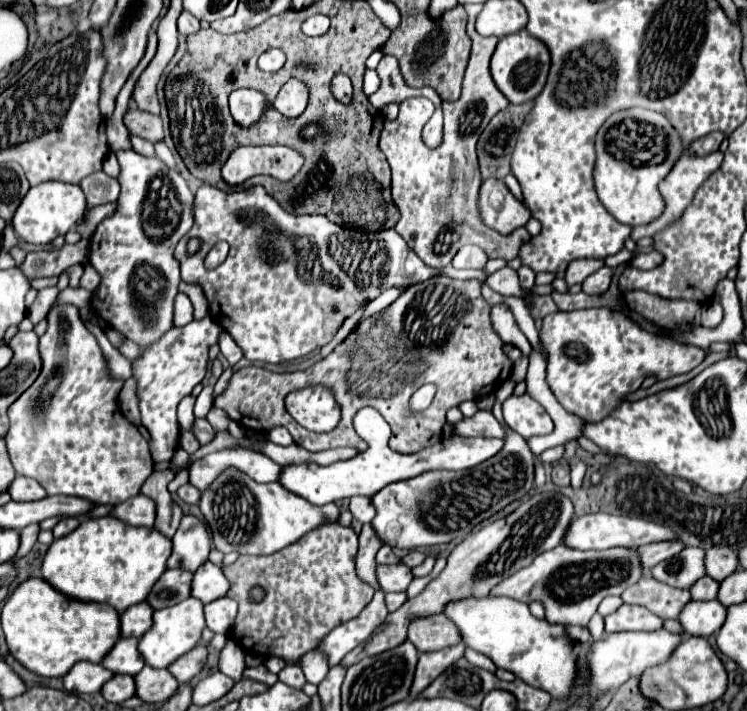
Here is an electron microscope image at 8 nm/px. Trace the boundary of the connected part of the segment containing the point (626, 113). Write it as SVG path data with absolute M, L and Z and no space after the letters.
M639 107L617 111L601 125L595 137L597 163L593 177L597 195L605 205L605 209L615 219L619 219L619 223L631 227L647 225L655 221L655 217L661 217L665 203L661 201L657 185L667 177L667 173L683 157L683 153L691 157L703 157L707 153L717 151L723 139L725 139L723 133L711 133L707 137L691 141L685 149L683 139L677 135L673 125L661 113Z

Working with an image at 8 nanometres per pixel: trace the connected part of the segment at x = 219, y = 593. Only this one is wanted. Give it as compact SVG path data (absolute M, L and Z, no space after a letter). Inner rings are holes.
M207 561L203 567L199 567L195 571L193 585L191 585L191 595L197 597L203 603L211 603L215 599L225 597L229 587L231 587L231 583L223 575L223 571L217 565L213 565L211 561Z

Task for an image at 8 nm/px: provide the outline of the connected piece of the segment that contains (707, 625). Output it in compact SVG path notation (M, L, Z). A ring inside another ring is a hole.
M689 601L679 615L679 623L689 635L709 637L721 629L725 615L727 609L719 601Z

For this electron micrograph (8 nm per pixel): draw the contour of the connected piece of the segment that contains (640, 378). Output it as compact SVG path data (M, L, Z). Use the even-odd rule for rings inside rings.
M607 307L547 315L543 319L541 341L549 351L547 383L553 395L567 413L581 417L585 423L599 423L609 417L647 377L653 375L657 381L663 381L685 375L705 359L703 349L649 333L623 313L615 313Z

